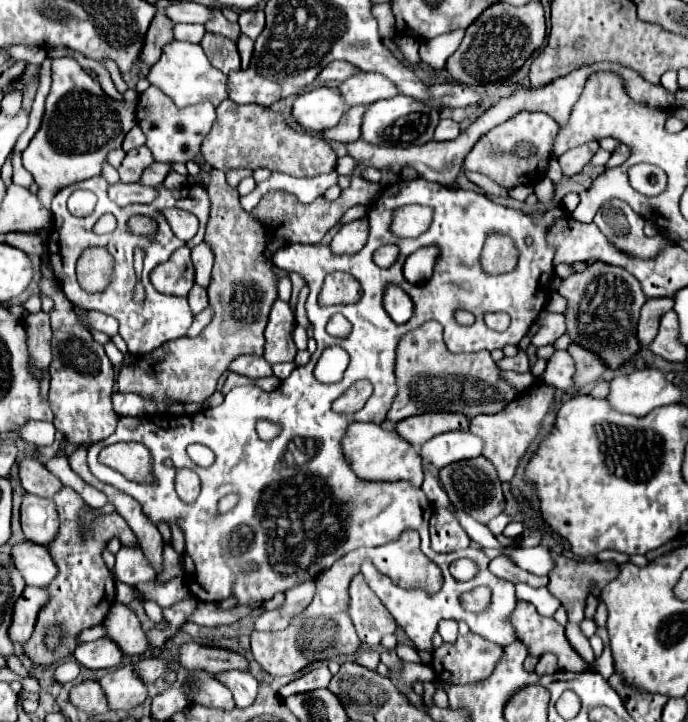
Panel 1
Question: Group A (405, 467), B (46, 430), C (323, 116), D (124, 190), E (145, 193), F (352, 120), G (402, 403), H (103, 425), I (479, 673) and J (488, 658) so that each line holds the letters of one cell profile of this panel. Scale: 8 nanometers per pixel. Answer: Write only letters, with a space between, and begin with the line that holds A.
A
B
C
D E
F
G
H
I J

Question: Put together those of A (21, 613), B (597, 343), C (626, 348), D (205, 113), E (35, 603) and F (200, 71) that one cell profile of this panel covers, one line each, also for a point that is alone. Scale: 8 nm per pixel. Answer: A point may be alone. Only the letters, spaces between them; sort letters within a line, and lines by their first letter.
A E
B C
D
F

